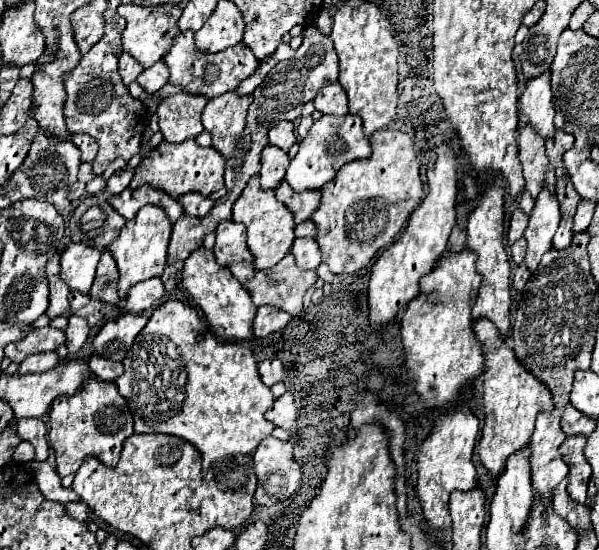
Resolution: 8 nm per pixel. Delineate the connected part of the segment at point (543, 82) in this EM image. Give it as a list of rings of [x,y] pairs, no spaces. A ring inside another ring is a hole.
[[[549,72],[527,82],[523,96],[519,98],[519,112],[527,120],[521,126],[533,126],[535,132],[543,136],[543,140],[553,138],[553,116],[555,108],[551,104],[551,88],[549,88]]]

